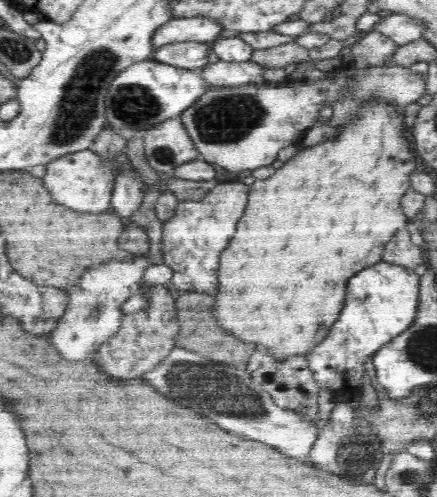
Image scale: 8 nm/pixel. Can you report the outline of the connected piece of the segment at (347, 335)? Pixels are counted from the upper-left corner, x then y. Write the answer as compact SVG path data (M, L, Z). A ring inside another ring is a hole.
M383 261L377 263L377 265L366 267L363 271L355 274L355 277L349 279L346 302L339 319L335 320L335 324L331 327L329 335L323 339L323 342L319 343L317 347L313 347L305 356L309 368L311 368L311 373L322 389L357 391L357 389L363 387L367 380L363 376L365 362L372 360L373 355L381 347L387 346L387 343L390 343L393 338L403 334L414 325L419 303L420 281L420 271Z

